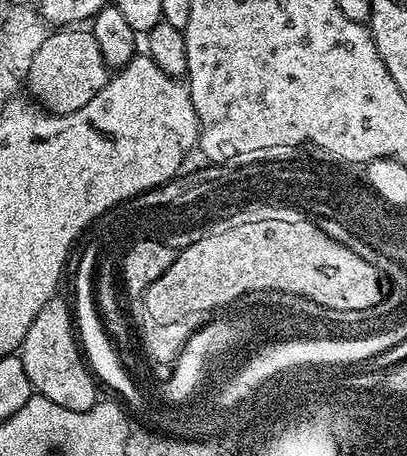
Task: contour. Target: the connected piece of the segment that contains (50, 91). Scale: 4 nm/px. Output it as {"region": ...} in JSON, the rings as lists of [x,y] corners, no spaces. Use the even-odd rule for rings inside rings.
{"region":[[[63,26],[52,31],[45,42],[41,42],[37,54],[33,54],[33,62],[27,71],[26,91],[31,91],[30,95],[42,107],[58,116],[81,110],[81,106],[97,95],[109,79],[109,69],[101,58],[94,31],[82,32],[81,29],[79,26]]]}

